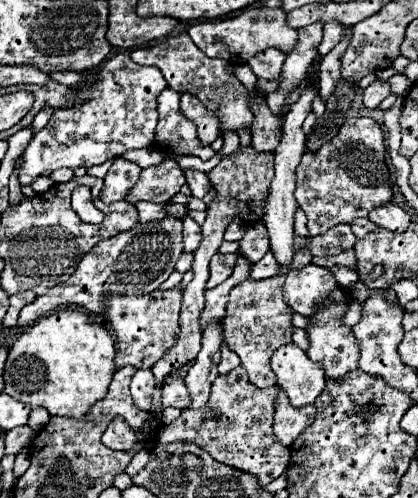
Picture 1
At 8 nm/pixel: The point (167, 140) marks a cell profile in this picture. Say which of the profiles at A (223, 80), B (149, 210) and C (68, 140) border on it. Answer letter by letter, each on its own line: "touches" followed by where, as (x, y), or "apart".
A: touches (174, 89)
B: apart
C: touches (158, 115)

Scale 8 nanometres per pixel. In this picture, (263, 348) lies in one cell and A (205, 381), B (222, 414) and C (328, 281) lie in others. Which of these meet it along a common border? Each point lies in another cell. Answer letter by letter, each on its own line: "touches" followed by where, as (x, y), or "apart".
A: touches (222, 330)
B: touches (256, 385)
C: touches (282, 295)

